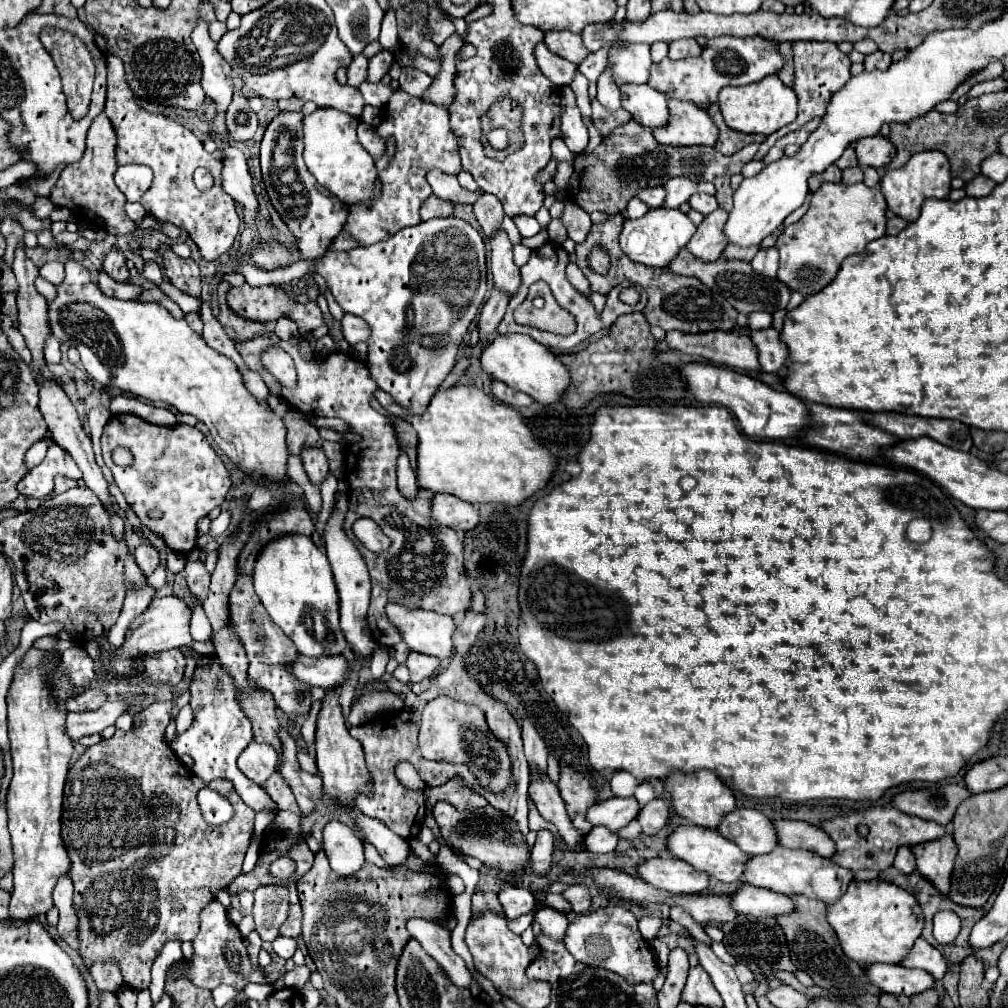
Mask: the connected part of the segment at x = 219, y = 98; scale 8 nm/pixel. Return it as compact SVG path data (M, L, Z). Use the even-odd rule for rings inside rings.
M199 22L197 30L191 34L193 44L197 46L197 52L203 62L203 76L201 86L209 98L217 102L217 118L211 122L211 128L219 134L225 132L225 110L231 104L233 94L233 82L231 82L231 68L227 62L223 62L215 50L215 42L209 36L209 26L205 22Z

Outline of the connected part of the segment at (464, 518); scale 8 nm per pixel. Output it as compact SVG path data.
M435 494L431 498L431 518L453 530L471 530L479 522L479 512L473 504L461 502L453 494Z

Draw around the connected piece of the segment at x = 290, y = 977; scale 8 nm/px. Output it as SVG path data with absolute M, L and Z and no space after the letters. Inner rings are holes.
M295 966L291 972L285 974L285 986L301 990L305 986L305 982L309 980L311 974L312 971L307 966Z

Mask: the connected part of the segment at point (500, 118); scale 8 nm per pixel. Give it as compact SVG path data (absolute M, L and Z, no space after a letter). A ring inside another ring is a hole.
M503 100L499 102L497 106L491 106L491 110L485 114L485 118L481 118L481 127L483 136L481 141L491 158L505 158L507 154L511 154L513 150L517 150L517 146L521 146L521 106L517 106L517 102L513 100ZM495 128L505 128L507 130L507 138L509 138L509 144L505 150L495 150L489 146L487 140L487 134Z

